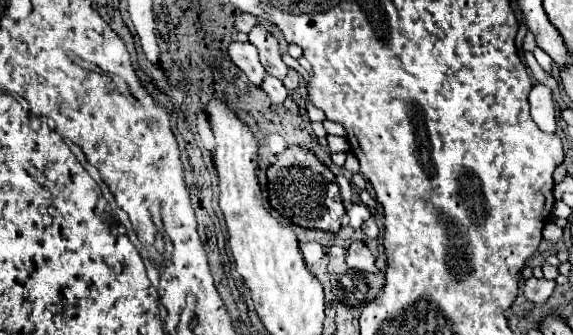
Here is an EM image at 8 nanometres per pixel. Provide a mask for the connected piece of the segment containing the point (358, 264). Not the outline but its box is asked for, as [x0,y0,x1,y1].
[346,242,378,274]

